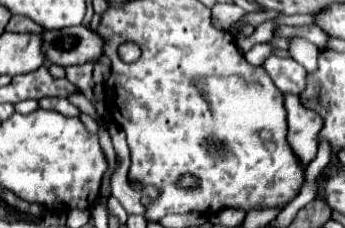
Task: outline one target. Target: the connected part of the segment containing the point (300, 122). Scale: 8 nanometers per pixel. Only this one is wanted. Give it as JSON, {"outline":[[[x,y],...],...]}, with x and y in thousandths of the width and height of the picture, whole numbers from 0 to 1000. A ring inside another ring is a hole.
{"outline":[[[823,417],[823,461],[835,487],[835,627],[881,724],[893,724],[922,662],[922,575],[933,566],[933,522],[887,478],[864,417]]]}

